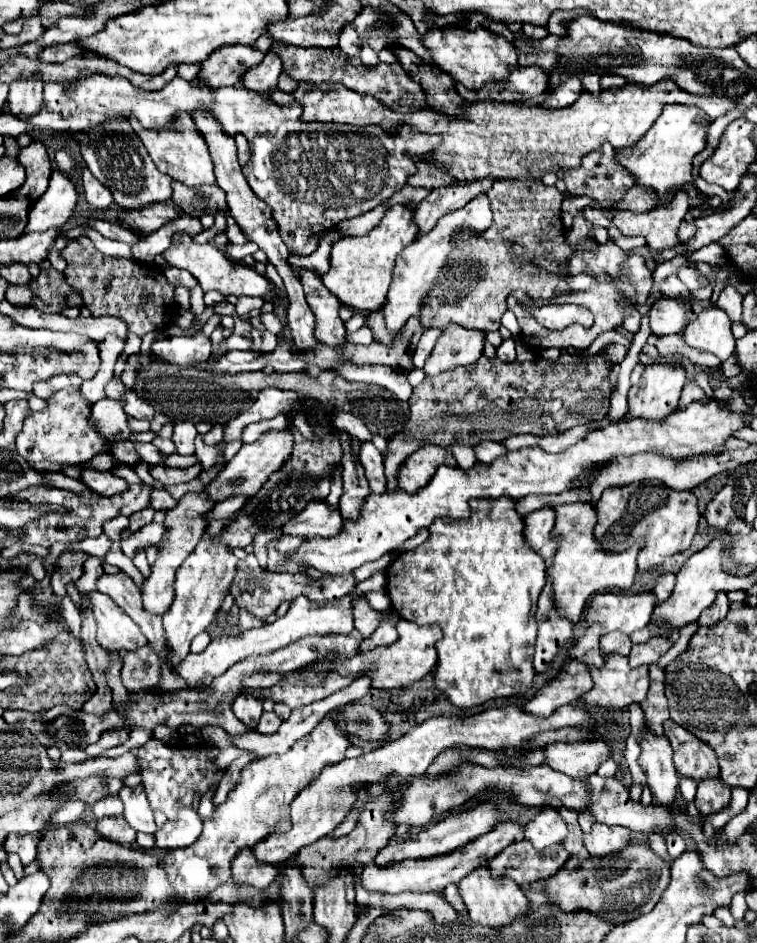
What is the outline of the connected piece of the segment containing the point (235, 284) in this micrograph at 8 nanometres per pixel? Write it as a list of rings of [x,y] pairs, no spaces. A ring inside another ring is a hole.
[[[189,235],[181,237],[181,245],[179,247],[169,247],[163,257],[171,267],[179,267],[179,269],[187,269],[203,287],[203,291],[219,291],[223,295],[249,295],[249,297],[261,297],[261,299],[271,299],[275,297],[275,289],[271,285],[271,281],[263,275],[259,275],[255,269],[245,267],[241,263],[235,263],[231,259],[227,259],[215,245],[205,243],[205,245],[197,245],[191,241]]]

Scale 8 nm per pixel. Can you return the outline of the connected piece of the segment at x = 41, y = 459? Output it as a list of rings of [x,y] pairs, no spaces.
[[[63,389],[47,399],[49,407],[45,411],[33,411],[25,417],[23,429],[17,435],[15,449],[17,453],[37,471],[59,473],[69,465],[85,465],[97,453],[105,449],[105,437],[99,435],[87,421],[89,405],[81,399],[79,389]]]

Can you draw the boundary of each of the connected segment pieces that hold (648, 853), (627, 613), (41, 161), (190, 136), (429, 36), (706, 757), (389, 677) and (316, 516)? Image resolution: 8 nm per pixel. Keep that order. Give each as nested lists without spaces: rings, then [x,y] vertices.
[[[629,845],[623,849],[623,861],[615,857],[591,857],[583,865],[575,865],[571,871],[561,869],[551,877],[545,891],[551,903],[557,903],[563,911],[585,909],[597,917],[617,925],[637,919],[641,913],[653,909],[661,891],[669,881],[669,865],[663,863],[649,847]]]
[[[597,593],[591,601],[587,621],[601,623],[607,631],[633,633],[651,621],[657,597],[647,593]]]
[[[31,143],[29,147],[23,147],[17,161],[25,167],[27,179],[25,183],[15,189],[9,197],[19,199],[19,201],[37,201],[45,191],[47,191],[47,183],[49,183],[49,155],[47,149],[41,143]]]
[[[181,113],[171,127],[163,127],[163,129],[143,129],[143,127],[139,127],[137,121],[133,121],[131,125],[133,125],[137,137],[147,147],[147,151],[159,171],[167,173],[169,177],[173,177],[189,187],[215,185],[217,179],[213,173],[213,159],[209,153],[209,145],[205,143],[201,133],[197,133],[197,127],[195,127],[195,121],[191,119],[191,115]]]
[[[459,27],[433,29],[425,33],[423,45],[433,53],[437,67],[447,71],[453,81],[461,81],[467,89],[481,89],[487,83],[503,83],[517,67],[517,51],[513,43],[489,33],[483,27],[477,27],[475,31],[463,31]]]
[[[665,721],[665,737],[673,747],[673,763],[681,777],[703,781],[703,779],[721,779],[721,769],[717,765],[717,753],[677,725],[675,721]]]
[[[401,619],[399,621],[399,639],[393,645],[387,647],[377,647],[371,649],[369,653],[357,653],[355,657],[341,657],[339,653],[329,653],[327,655],[327,671],[337,671],[339,675],[365,675],[371,679],[371,685],[375,689],[397,689],[397,687],[407,687],[427,673],[433,671],[435,661],[437,661],[437,651],[435,651],[435,641],[441,637],[439,627],[419,627],[411,621]]]
[[[323,501],[309,503],[301,513],[295,513],[283,527],[283,535],[297,535],[301,539],[333,537],[339,533],[343,519],[339,511],[327,509]]]

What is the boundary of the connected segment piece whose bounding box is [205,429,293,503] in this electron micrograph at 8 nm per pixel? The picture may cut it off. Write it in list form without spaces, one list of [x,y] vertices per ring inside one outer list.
[[[289,429],[263,433],[255,443],[243,445],[239,453],[225,465],[225,469],[221,469],[219,475],[205,487],[209,501],[219,503],[219,501],[239,497],[239,495],[247,495],[247,497],[255,495],[259,487],[267,481],[267,477],[289,459],[291,449],[293,449],[293,435],[289,433]]]

